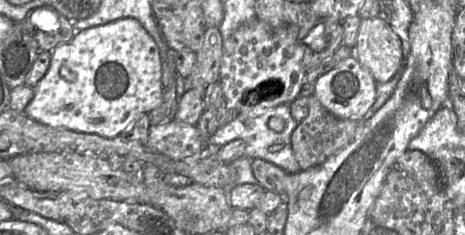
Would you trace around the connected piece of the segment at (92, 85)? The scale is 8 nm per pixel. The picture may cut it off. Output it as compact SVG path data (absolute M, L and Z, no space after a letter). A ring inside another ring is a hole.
M131 17L75 31L70 41L51 51L49 68L33 89L34 97L24 110L32 119L53 128L115 138L140 114L150 113L161 104L163 86L160 50L142 24ZM62 66L73 71L72 81L60 76Z

